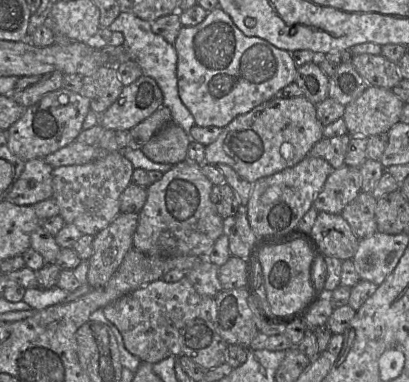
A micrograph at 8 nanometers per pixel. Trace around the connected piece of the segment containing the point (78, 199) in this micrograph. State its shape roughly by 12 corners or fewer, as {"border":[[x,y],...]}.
{"border":[[123,152],[53,168],[59,215],[96,235],[120,213]]}

